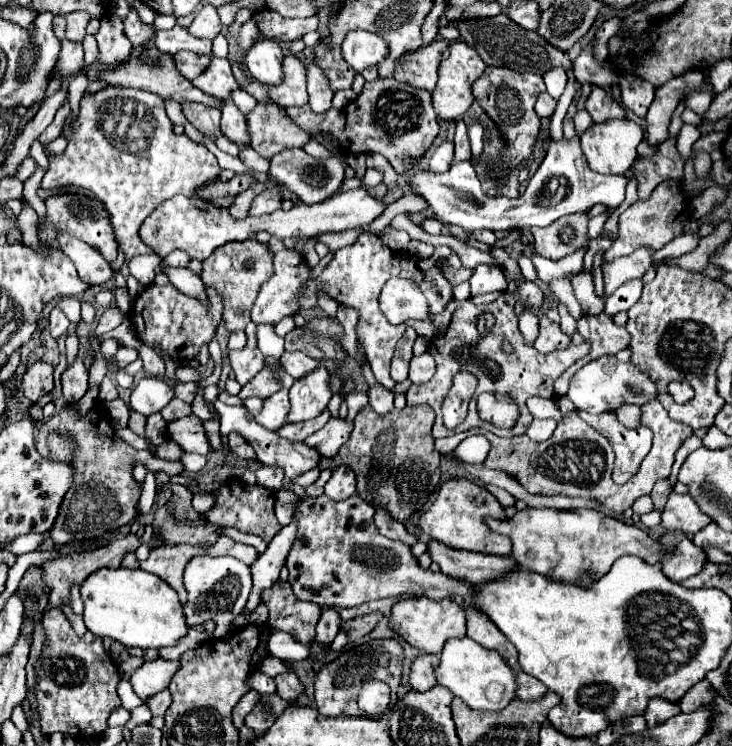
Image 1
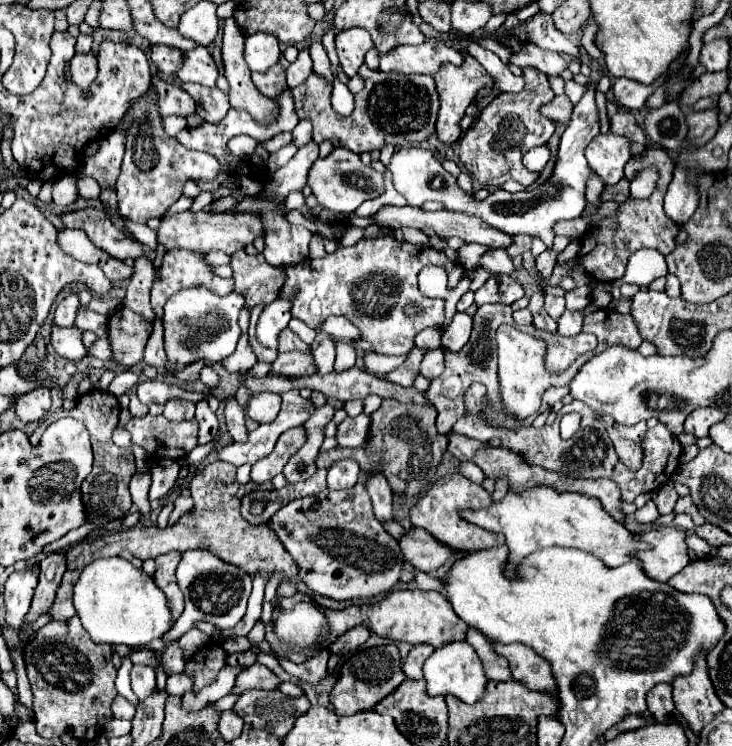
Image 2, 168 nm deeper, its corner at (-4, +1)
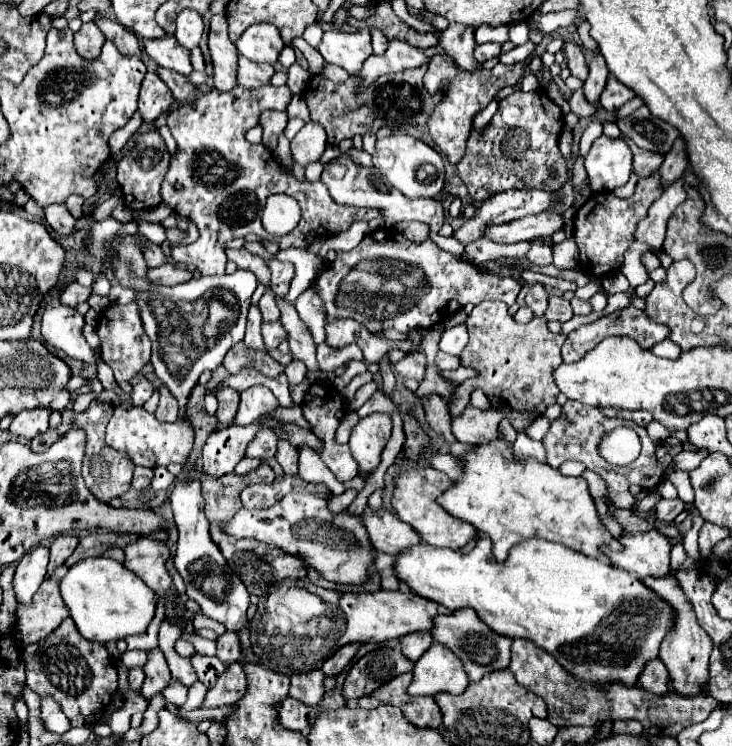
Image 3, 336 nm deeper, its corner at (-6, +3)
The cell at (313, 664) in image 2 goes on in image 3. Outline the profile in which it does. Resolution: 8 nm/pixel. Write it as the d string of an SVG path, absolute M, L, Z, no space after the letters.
M311 670L309 674L295 674L291 676L289 696L305 702L307 706L315 706L325 694L323 680L325 680L325 674L321 674L321 670Z

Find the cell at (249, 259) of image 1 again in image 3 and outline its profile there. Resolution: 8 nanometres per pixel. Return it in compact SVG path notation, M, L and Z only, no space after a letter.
M277 258L267 260L267 266L271 270L271 282L269 282L269 290L275 296L285 296L291 284L291 278L295 274L295 268L291 262L279 262Z

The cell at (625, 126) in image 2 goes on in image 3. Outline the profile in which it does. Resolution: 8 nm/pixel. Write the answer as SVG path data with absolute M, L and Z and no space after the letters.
M629 146L629 148L633 152L633 172L639 178L649 176L663 162L663 154L657 154L657 152L651 152L651 150L641 150L639 146Z

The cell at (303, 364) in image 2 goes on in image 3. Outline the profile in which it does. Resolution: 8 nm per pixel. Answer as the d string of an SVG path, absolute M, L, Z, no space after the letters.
M327 344L317 346L317 364L321 372L333 372L335 368L343 366L349 360L361 360L361 348L357 344L345 346L341 350L335 350Z

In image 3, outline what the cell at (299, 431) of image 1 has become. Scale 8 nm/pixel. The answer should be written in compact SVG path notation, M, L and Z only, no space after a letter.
M261 428L259 434L253 438L253 442L247 448L247 456L249 458L259 458L259 460L267 460L273 458L277 454L277 442L281 438L277 438L277 432L273 428Z

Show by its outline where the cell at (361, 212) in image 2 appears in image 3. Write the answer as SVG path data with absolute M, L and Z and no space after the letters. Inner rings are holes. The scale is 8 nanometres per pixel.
M235 86L229 92L219 92L215 88L211 88L209 92L205 92L201 98L195 98L193 102L181 104L177 110L171 112L171 116L167 118L167 124L171 128L173 138L177 140L179 152L177 156L171 160L171 168L163 180L161 186L161 196L163 202L167 202L169 206L175 206L175 210L183 216L193 216L197 226L201 228L201 236L197 238L197 242L187 244L187 246L175 246L171 250L173 260L183 260L185 264L193 264L199 268L199 272L203 276L221 276L225 274L225 244L231 242L237 236L247 236L247 234L257 234L263 240L269 242L277 242L279 250L287 250L287 248L309 248L311 242L319 236L327 236L327 234L339 234L345 232L355 220L373 220L373 218L381 218L381 210L353 210L353 208L343 208L337 206L333 202L333 198L329 196L327 188L323 182L297 182L293 174L285 174L281 164L277 162L275 156L267 154L265 146L257 146L257 144L249 144L245 140L245 132L249 128L259 124L259 116L264 110L285 111L289 102L291 102L291 90L287 86L261 86L255 90L243 88L243 86ZM269 194L289 194L293 196L299 206L301 206L301 220L297 224L297 228L283 236L283 238L273 238L265 232L265 228L261 226L261 210L265 208L265 200ZM205 216L205 226L199 222Z

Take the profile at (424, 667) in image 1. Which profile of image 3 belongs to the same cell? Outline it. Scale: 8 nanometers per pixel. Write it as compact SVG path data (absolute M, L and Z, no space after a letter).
M413 632L401 638L401 652L409 658L409 662L415 664L417 658L421 658L421 654L425 654L425 650L429 650L431 644L433 636L429 632Z

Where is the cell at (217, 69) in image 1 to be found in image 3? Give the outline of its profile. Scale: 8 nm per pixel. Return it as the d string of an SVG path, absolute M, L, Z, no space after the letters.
M159 38L159 40L143 40L143 50L163 68L171 68L183 76L191 76L191 52L181 48L181 44L173 38Z

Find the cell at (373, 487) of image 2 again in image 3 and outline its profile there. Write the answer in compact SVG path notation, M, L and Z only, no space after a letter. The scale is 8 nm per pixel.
M369 414L357 422L357 426L351 432L349 448L359 464L359 468L371 476L379 462L381 454L385 450L387 440L391 438L391 416L389 414Z

